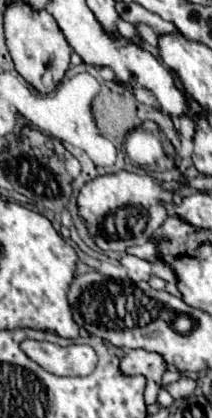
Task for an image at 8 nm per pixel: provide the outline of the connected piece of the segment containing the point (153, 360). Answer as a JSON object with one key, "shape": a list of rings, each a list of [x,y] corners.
{"shape":[[[133,349],[133,351],[125,353],[119,367],[121,367],[123,375],[129,375],[129,377],[143,375],[147,379],[147,399],[149,397],[157,399],[157,393],[161,387],[161,377],[167,367],[167,363],[163,361],[161,355],[149,353],[143,349]]]}

